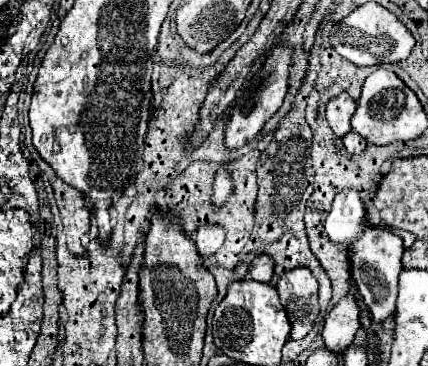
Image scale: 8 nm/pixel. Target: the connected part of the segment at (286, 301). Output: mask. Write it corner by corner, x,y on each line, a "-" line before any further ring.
295,268
285,272
277,282
277,292
281,304
287,310
291,322
291,338
301,340
313,328
313,322
319,314
317,304
317,280
307,268

